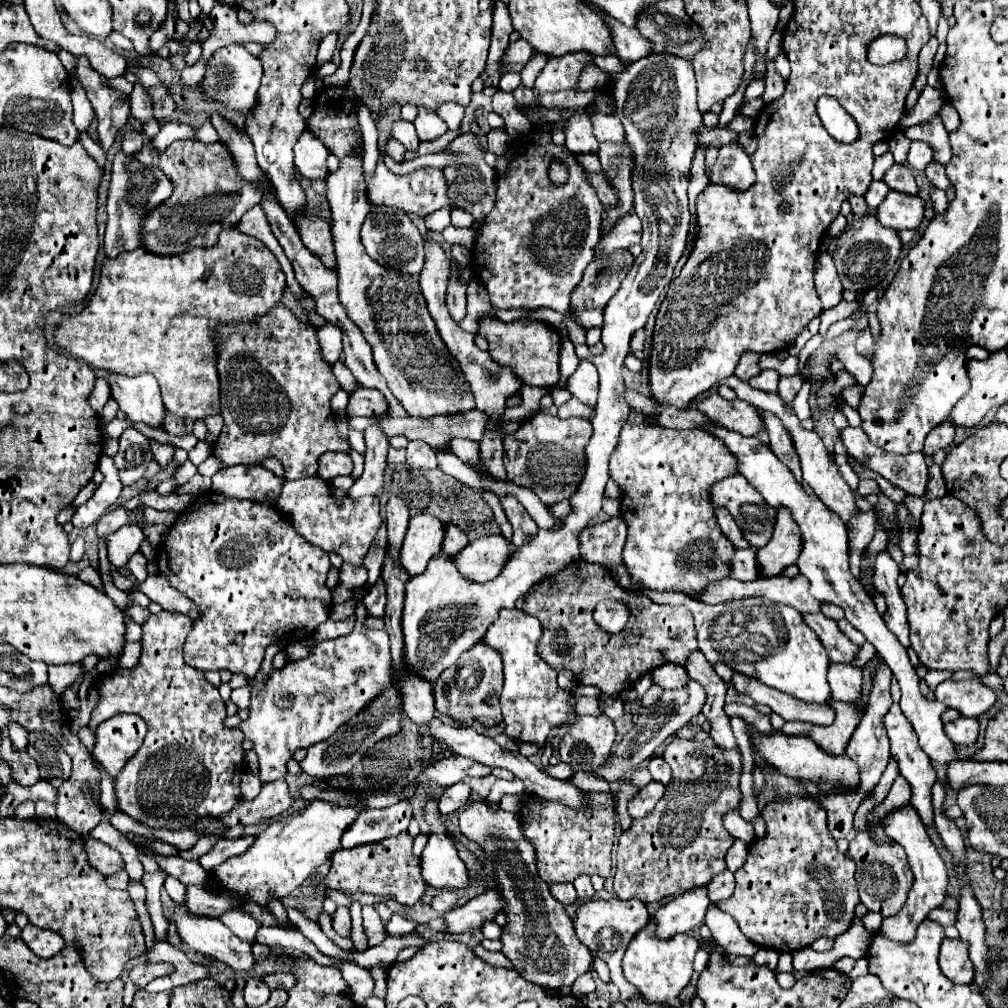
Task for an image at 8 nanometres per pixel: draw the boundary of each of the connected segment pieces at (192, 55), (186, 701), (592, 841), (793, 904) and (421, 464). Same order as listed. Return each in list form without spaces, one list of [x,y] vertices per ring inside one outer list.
[[[192,42],[192,44],[182,52],[182,58],[184,58],[186,66],[196,64],[196,62],[202,58],[202,46],[200,46],[198,42]]]
[[[166,612],[150,614],[150,618],[142,624],[142,658],[140,664],[134,670],[114,670],[102,678],[96,680],[98,690],[102,694],[100,704],[92,712],[90,728],[96,730],[96,726],[108,716],[114,716],[118,712],[134,712],[138,714],[146,726],[148,734],[140,750],[126,762],[124,770],[116,778],[116,800],[118,810],[126,812],[130,818],[148,824],[152,828],[168,828],[168,830],[182,830],[188,824],[196,822],[196,818],[202,816],[220,816],[230,812],[242,798],[240,794],[240,780],[246,772],[244,768],[244,734],[234,728],[224,726],[226,710],[224,700],[218,694],[218,688],[212,686],[202,670],[196,670],[188,666],[182,658],[182,646],[186,642],[186,636],[192,630],[192,620],[178,612]]]
[[[586,792],[588,794],[588,802],[580,808],[580,810],[574,810],[562,802],[552,802],[552,800],[546,800],[546,798],[540,798],[536,794],[526,794],[524,800],[522,800],[522,810],[520,810],[520,830],[524,834],[524,838],[534,846],[536,850],[536,866],[538,866],[538,876],[546,882],[546,884],[560,884],[560,882],[574,882],[578,876],[594,876],[594,874],[600,874],[604,878],[610,876],[610,870],[612,870],[612,846],[614,846],[614,824],[616,824],[616,818],[614,818],[614,794],[612,792]]]
[[[786,796],[768,802],[762,810],[762,816],[766,820],[766,836],[752,840],[748,846],[746,864],[734,874],[734,894],[716,906],[738,922],[742,934],[748,940],[778,952],[796,952],[810,946],[816,938],[836,938],[848,930],[854,918],[854,908],[860,902],[854,880],[856,864],[848,860],[846,854],[838,852],[836,840],[828,832],[826,810],[808,796]]]
[[[410,440],[408,442],[408,446],[406,446],[406,462],[412,468],[424,468],[424,470],[438,466],[432,446],[428,446],[426,442],[420,442],[420,440]]]

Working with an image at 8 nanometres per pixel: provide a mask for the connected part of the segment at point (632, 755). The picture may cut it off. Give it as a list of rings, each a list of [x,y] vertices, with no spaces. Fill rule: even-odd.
[[[690,680],[682,690],[664,690],[664,694],[648,708],[640,708],[638,712],[638,720],[634,724],[634,728],[630,732],[624,734],[620,748],[616,754],[612,754],[606,762],[606,766],[602,766],[600,770],[596,770],[596,774],[600,774],[602,778],[606,778],[608,782],[618,782],[626,776],[628,770],[638,768],[644,760],[648,760],[648,756],[654,754],[654,750],[672,734],[676,734],[680,728],[684,728],[694,716],[700,714],[702,706],[706,704],[706,692],[704,688]]]

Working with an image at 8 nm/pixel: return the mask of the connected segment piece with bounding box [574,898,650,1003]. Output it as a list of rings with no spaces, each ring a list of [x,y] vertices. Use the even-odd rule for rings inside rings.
[[[620,898],[592,900],[592,902],[584,902],[578,906],[578,914],[574,918],[574,928],[576,928],[578,940],[590,952],[600,952],[598,956],[610,968],[612,982],[620,988],[620,1003],[624,1003],[630,996],[639,994],[637,988],[627,982],[624,976],[620,974],[620,970],[622,970],[622,956],[624,956],[630,940],[648,924],[648,920],[650,920],[650,914],[646,910],[646,904],[640,902],[638,898],[632,898],[632,900],[620,900]]]

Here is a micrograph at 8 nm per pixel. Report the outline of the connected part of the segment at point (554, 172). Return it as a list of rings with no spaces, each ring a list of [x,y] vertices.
[[[552,162],[552,168],[550,168],[550,178],[552,178],[556,184],[566,182],[566,178],[568,178],[566,166],[564,166],[562,162]]]

